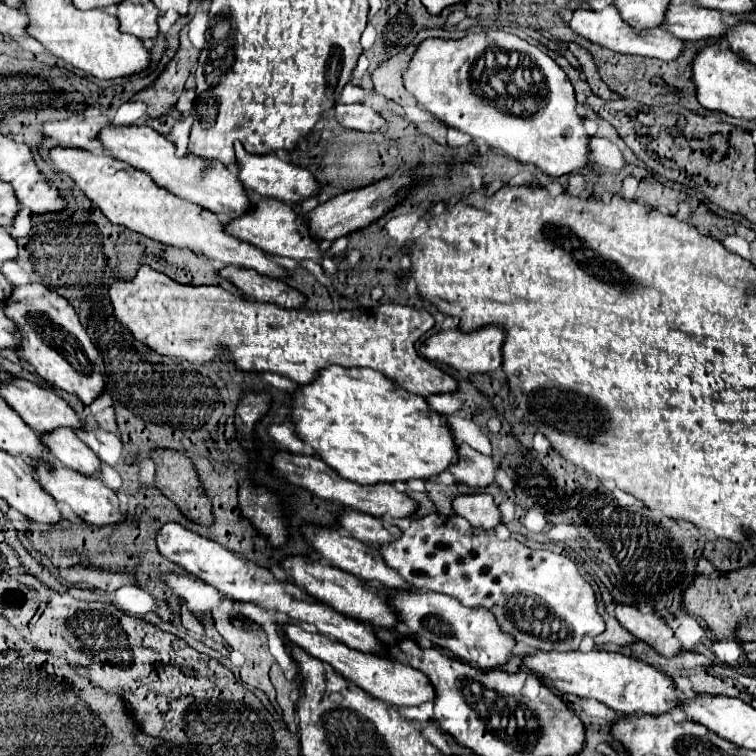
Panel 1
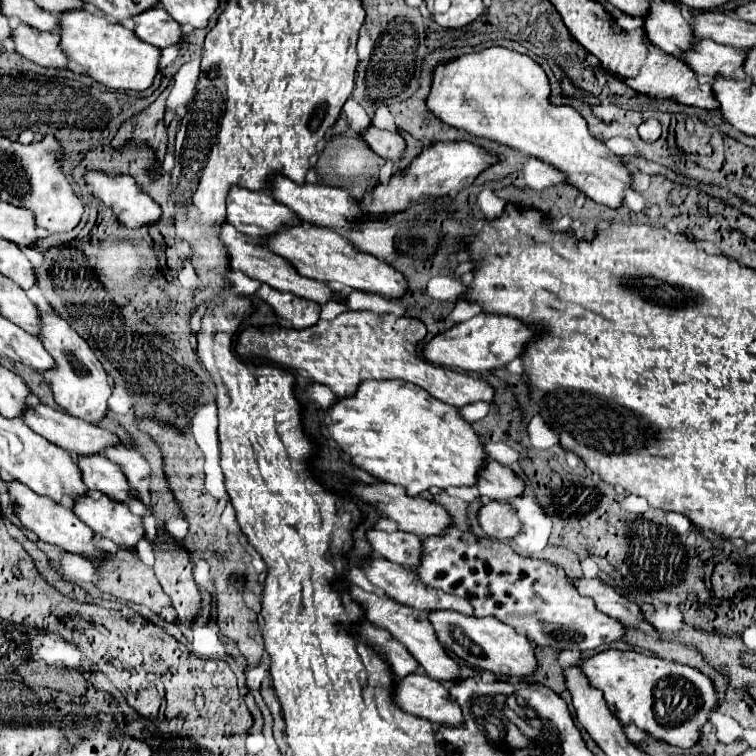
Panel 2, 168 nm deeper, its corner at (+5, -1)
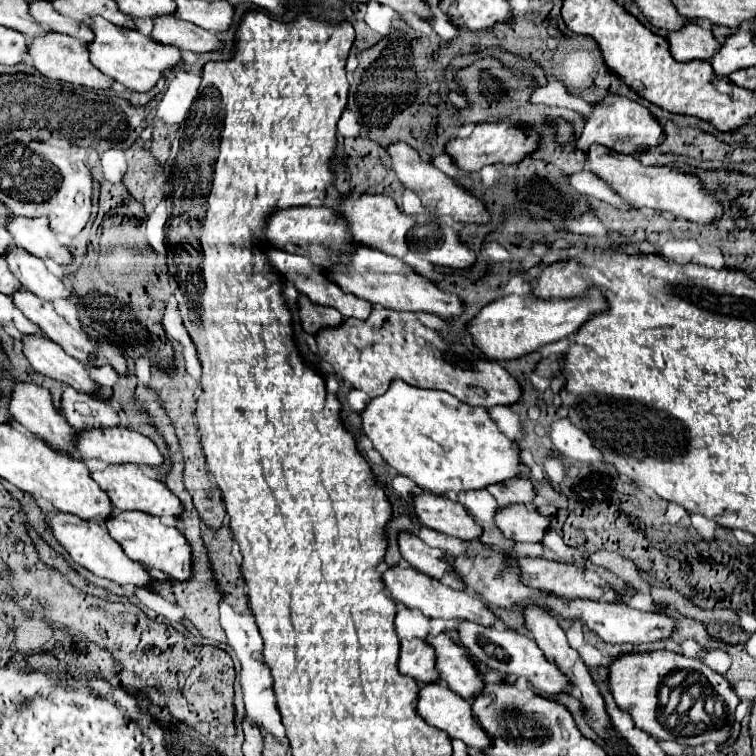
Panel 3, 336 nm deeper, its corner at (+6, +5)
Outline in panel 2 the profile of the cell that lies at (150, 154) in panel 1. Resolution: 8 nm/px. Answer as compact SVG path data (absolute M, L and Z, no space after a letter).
M230 186L226 196L226 220L242 234L252 238L268 238L282 224L300 222L296 214L278 204L266 192L252 192L240 186Z

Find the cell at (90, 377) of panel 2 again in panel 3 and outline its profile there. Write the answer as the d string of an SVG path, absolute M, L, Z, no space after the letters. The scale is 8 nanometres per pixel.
M67 386L61 400L63 416L75 430L115 428L121 424L121 418L111 406L111 396L111 388L101 388L99 394L81 394Z

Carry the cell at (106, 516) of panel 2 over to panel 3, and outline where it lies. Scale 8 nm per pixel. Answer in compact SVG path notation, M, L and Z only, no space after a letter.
M119 512L119 516L109 518L109 522L105 522L105 526L107 526L111 538L121 544L121 548L125 550L125 554L131 560L137 560L155 570L163 570L163 572L171 574L177 582L191 580L191 568L193 568L191 546L177 528L165 526L159 518L149 516L145 512Z

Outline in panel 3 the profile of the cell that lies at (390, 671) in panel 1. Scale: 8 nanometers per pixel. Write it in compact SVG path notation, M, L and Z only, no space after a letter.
M435 682L435 684L425 684L419 692L419 714L433 726L439 728L443 732L449 734L449 738L457 738L463 740L469 748L475 750L485 750L491 744L491 738L487 736L487 732L481 728L481 724L473 718L471 714L471 704L467 700L463 700L461 696L457 696L453 690L447 688L447 684L443 682Z

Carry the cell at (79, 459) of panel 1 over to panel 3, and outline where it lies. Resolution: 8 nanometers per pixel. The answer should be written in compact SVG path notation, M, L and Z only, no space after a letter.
M135 464L107 466L107 470L103 470L103 472L93 472L91 478L101 486L103 492L107 492L113 506L119 510L139 510L139 512L147 512L147 514L159 516L159 518L161 516L179 518L183 512L183 504L179 502L179 498L163 482L147 478L143 474L143 470Z

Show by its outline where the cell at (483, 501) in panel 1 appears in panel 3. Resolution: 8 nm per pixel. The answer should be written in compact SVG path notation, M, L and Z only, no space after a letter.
M513 504L497 512L495 524L505 538L515 542L541 542L551 526L551 520L531 506Z

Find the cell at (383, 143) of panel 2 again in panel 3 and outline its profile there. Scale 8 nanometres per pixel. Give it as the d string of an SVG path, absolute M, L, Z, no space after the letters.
M391 144L391 148L387 148L391 162L393 162L393 172L399 176L399 180L415 190L421 196L421 204L423 208L427 208L433 214L441 214L441 216L451 216L455 222L465 222L465 224L487 224L489 222L489 212L485 210L485 204L473 196L471 192L467 192L465 188L461 188L453 178L445 176L443 172L439 172L429 160L421 158L421 154L417 150L413 150L409 144Z

